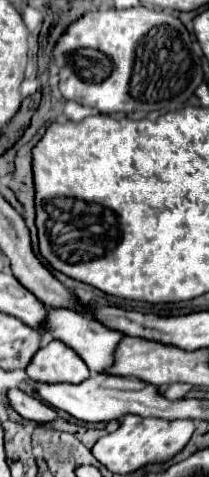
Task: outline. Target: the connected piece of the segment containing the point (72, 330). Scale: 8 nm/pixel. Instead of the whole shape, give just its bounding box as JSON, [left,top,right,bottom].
[45,309,125,373]

